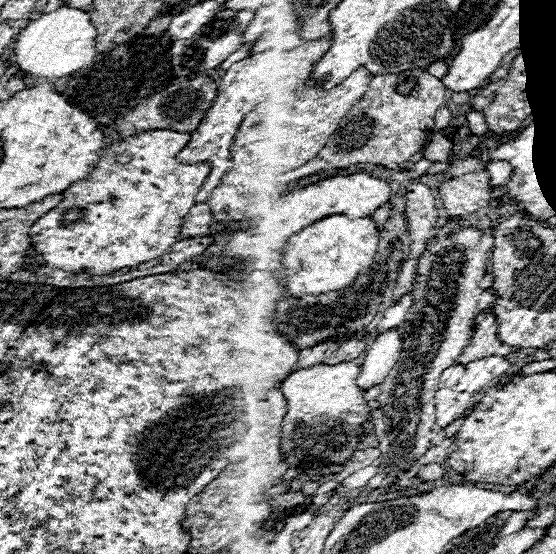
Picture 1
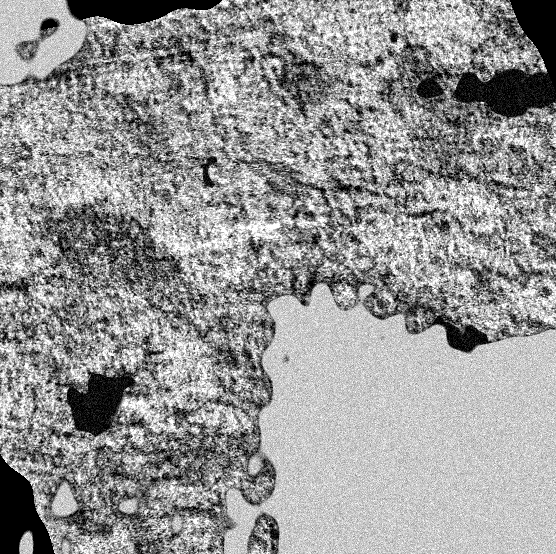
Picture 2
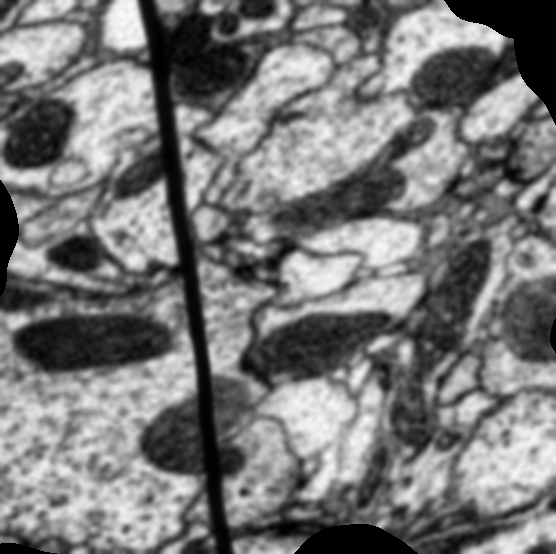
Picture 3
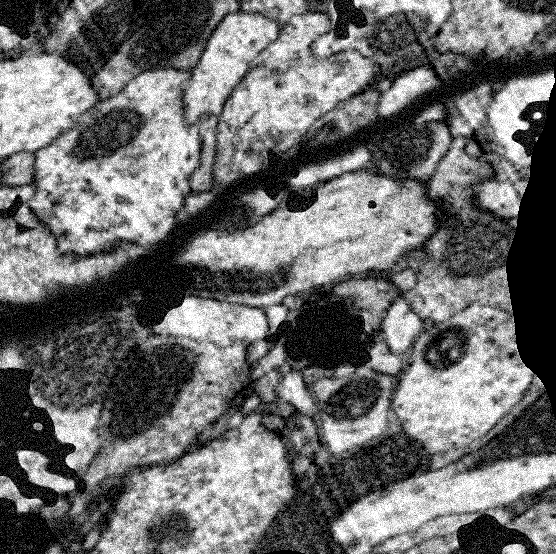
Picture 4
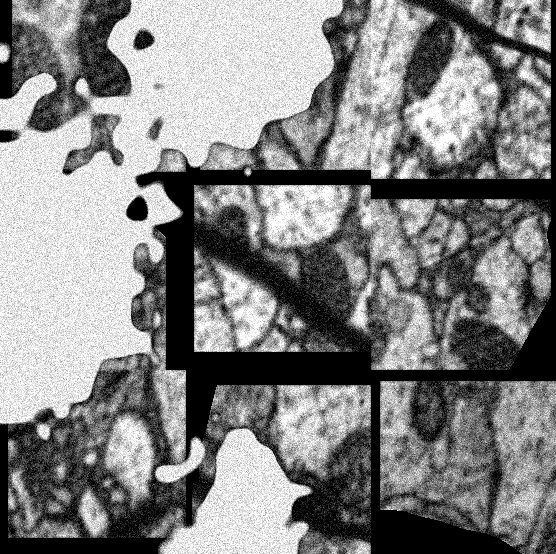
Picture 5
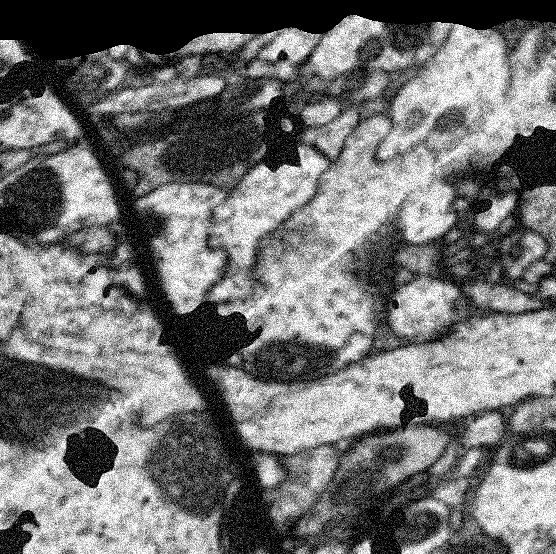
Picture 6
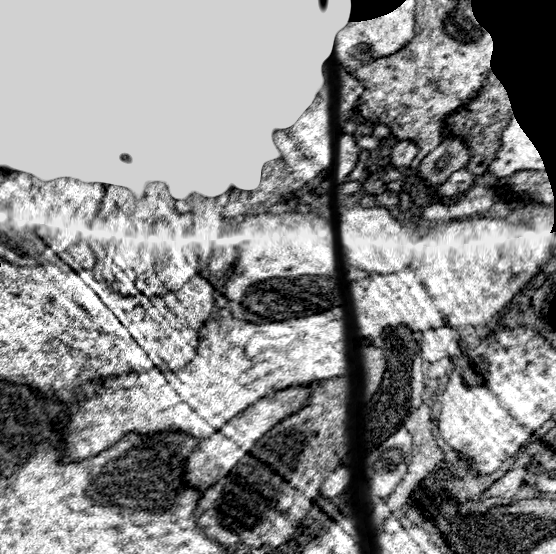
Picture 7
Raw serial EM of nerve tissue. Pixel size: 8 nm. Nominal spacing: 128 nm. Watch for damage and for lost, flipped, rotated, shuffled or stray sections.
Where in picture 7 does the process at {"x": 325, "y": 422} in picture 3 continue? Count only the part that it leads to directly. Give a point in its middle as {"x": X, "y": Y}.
{"x": 217, "y": 455}

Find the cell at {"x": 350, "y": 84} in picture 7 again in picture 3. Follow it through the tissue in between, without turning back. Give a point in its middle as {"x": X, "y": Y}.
{"x": 318, "y": 141}

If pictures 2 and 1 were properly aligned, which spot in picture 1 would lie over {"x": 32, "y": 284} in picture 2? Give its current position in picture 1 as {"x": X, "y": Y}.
{"x": 179, "y": 539}

